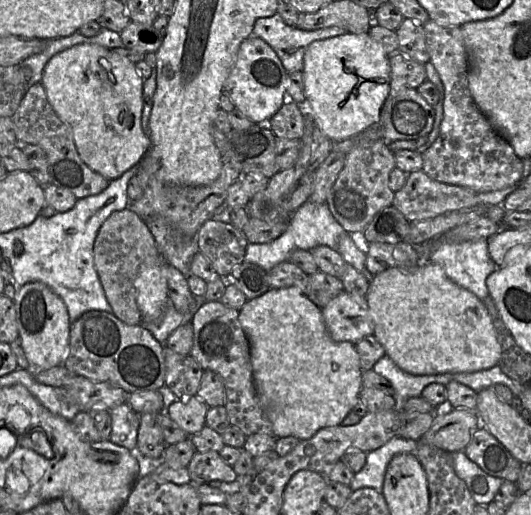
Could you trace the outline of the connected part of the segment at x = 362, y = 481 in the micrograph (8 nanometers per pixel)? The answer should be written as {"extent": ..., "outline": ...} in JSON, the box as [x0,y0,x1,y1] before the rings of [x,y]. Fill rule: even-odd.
{"extent":[349,436,416,494],"outline":[[[395,436],[381,447],[367,453],[364,467],[354,474],[349,486],[351,491],[368,487],[382,494],[386,469],[391,459],[402,453],[413,454],[416,457],[416,450],[416,440]]]}

